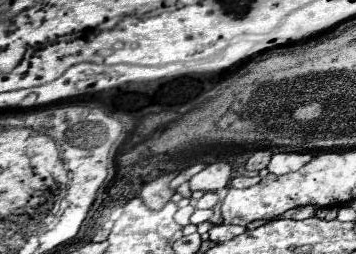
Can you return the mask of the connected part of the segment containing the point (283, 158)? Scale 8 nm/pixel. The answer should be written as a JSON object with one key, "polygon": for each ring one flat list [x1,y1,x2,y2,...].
{"polygon":[[277,152,273,154,267,170,273,174,289,174,305,166,313,158,311,152]]}

